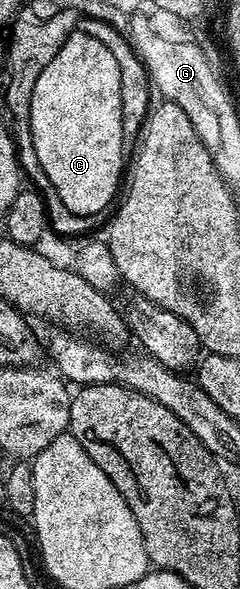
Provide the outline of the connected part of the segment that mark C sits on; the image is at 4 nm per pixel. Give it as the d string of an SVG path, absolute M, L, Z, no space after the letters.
M74 31L38 75L30 98L30 134L34 154L38 154L46 178L50 178L50 186L54 186L66 210L79 216L99 217L100 211L117 199L126 172L126 150L122 146L122 74L118 74L118 58L98 38Z

